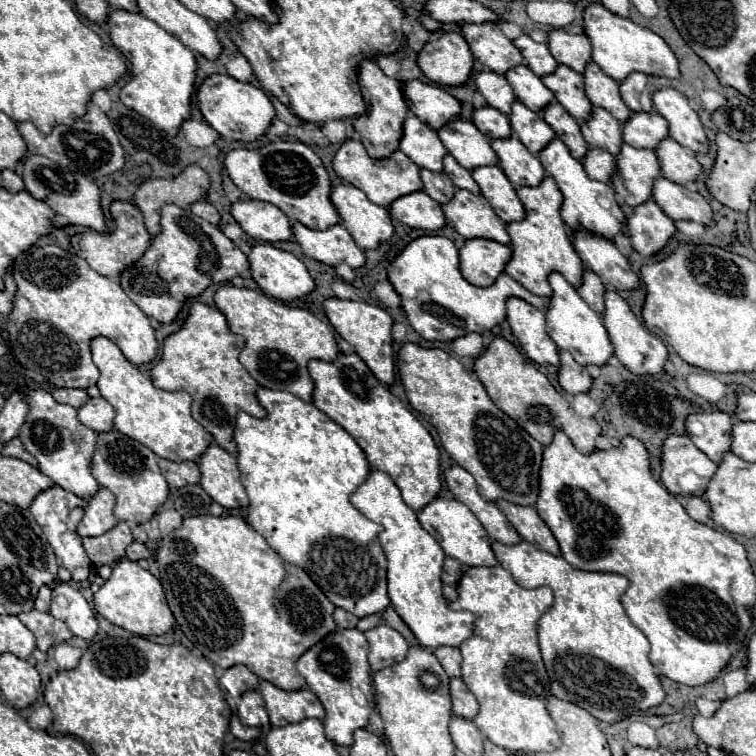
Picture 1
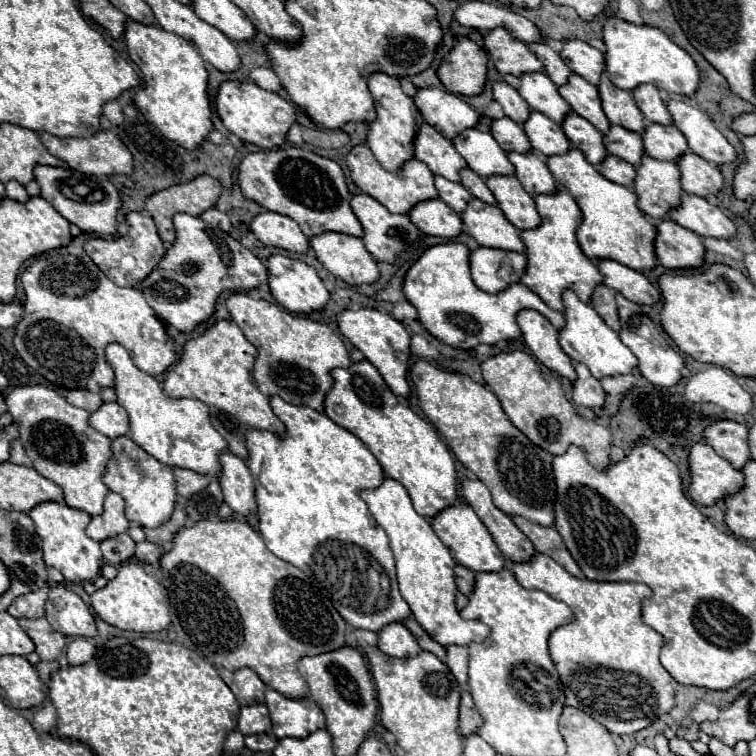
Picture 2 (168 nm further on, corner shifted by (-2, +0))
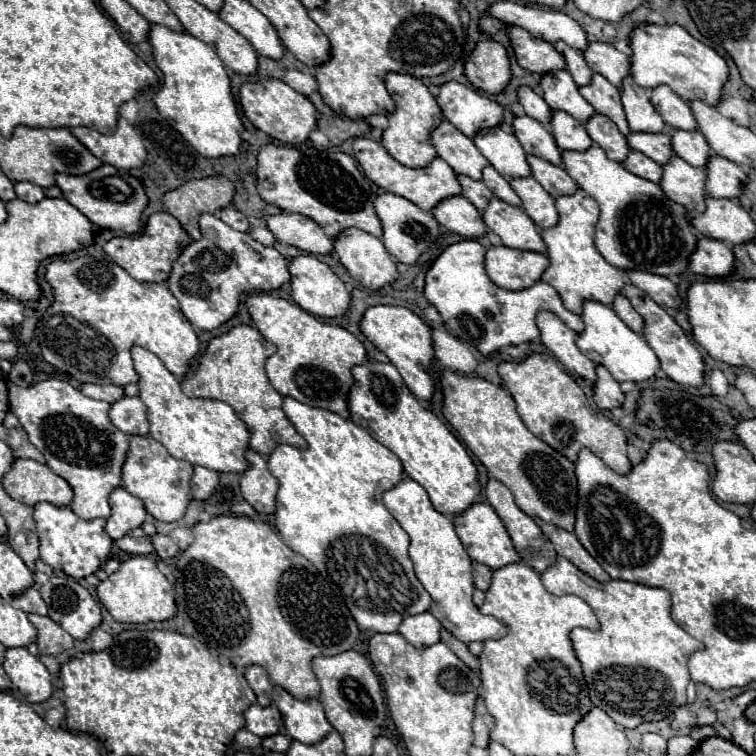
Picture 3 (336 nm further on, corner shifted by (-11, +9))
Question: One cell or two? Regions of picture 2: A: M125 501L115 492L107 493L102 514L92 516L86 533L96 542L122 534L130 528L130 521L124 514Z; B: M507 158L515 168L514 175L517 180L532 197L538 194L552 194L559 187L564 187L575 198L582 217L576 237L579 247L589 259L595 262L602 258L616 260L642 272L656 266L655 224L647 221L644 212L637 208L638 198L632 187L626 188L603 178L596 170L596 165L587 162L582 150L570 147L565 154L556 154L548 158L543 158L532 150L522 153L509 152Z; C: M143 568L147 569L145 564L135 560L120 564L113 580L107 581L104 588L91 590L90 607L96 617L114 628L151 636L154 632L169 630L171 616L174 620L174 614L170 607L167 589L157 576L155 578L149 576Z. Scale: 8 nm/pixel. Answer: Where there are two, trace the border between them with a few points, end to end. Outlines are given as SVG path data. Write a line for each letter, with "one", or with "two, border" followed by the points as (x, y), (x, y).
A: one
B: two, border (545, 158), (548, 171), (559, 186)
C: one

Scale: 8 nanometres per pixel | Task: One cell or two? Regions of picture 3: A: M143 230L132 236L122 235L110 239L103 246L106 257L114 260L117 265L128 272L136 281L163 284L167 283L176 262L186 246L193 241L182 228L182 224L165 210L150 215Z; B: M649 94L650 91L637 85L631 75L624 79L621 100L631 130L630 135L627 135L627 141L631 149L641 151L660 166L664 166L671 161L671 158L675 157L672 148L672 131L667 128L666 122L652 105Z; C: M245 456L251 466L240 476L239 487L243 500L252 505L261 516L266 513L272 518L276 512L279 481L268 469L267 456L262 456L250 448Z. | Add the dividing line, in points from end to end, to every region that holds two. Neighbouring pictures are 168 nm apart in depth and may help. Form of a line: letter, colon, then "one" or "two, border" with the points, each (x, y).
A: one
B: two, border (668, 129), (663, 132), (631, 132)
C: one

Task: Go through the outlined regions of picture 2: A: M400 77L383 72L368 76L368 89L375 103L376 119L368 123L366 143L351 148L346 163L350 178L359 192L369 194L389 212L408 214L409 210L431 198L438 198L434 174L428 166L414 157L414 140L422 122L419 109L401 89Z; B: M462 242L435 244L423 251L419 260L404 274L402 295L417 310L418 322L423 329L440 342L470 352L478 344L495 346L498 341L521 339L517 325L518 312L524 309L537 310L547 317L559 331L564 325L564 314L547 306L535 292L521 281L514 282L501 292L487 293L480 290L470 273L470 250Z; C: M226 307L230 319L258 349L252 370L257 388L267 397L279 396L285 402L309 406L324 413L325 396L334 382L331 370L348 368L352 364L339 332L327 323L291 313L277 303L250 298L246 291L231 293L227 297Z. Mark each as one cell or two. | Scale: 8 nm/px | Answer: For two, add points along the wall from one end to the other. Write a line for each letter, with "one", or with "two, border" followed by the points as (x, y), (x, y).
A: two, border (366, 143), (365, 145), (376, 160), (386, 169), (397, 169), (407, 159), (413, 157)
B: one
C: one

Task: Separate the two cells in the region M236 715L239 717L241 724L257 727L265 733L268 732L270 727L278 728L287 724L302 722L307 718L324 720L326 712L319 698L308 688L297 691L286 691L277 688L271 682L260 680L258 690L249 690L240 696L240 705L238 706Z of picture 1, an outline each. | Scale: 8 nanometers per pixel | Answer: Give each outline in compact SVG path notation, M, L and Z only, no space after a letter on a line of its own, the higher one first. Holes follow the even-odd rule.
M266 680L259 681L258 692L263 696L270 727L278 728L302 722L307 718L324 720L325 708L313 691L306 689L286 691Z
M249 690L240 696L240 705L236 711L241 724L257 727L264 733L270 729L270 720L265 701L258 690Z

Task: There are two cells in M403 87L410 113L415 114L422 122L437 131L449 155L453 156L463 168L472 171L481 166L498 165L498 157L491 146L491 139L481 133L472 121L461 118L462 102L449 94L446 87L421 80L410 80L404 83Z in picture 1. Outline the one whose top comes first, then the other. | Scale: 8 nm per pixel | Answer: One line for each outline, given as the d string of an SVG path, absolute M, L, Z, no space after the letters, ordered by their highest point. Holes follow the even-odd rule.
M410 80L403 87L410 113L433 130L439 131L445 123L461 118L462 102L449 94L446 87L421 80Z
M463 118L453 119L453 121L445 123L437 134L449 155L453 156L463 168L472 171L481 166L498 165L498 157L491 146L491 139L481 133L472 121Z

